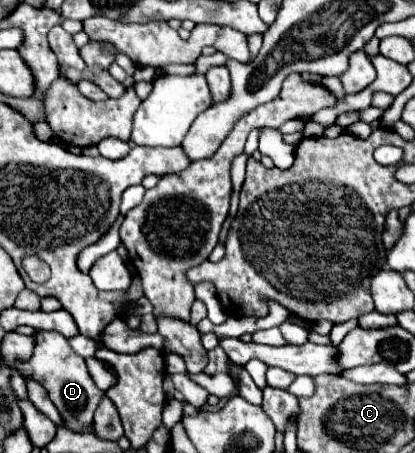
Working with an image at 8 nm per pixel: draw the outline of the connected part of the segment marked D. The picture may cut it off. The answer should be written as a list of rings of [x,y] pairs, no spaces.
[[[51,330],[39,332],[33,356],[27,362],[23,362],[19,370],[23,370],[23,374],[33,376],[35,380],[39,380],[45,386],[51,402],[59,410],[63,424],[69,430],[83,432],[85,428],[89,428],[93,424],[93,414],[103,398],[103,392],[95,386],[95,382],[91,380],[91,376],[87,372],[85,360],[71,350],[65,336],[61,336],[59,332],[51,332]]]

